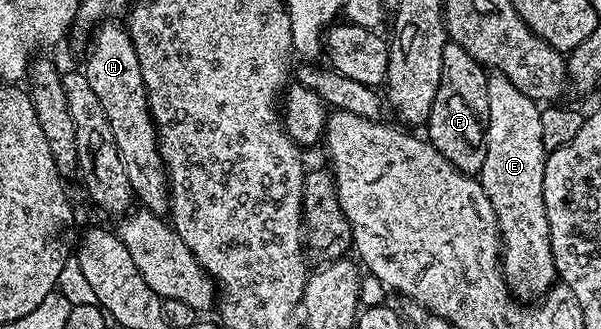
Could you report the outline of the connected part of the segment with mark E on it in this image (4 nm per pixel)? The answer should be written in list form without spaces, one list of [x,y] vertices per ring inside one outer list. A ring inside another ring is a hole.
[[[497,73],[489,74],[488,100],[486,161],[482,161],[478,178],[486,197],[490,197],[502,236],[500,270],[504,273],[505,285],[517,300],[539,301],[558,279],[542,197],[546,152],[542,145],[541,108],[535,100],[516,89],[506,76]]]

